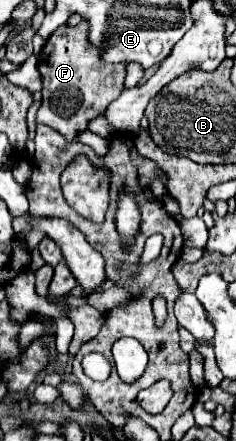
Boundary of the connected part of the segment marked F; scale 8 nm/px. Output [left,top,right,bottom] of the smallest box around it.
[37,21,127,141]

